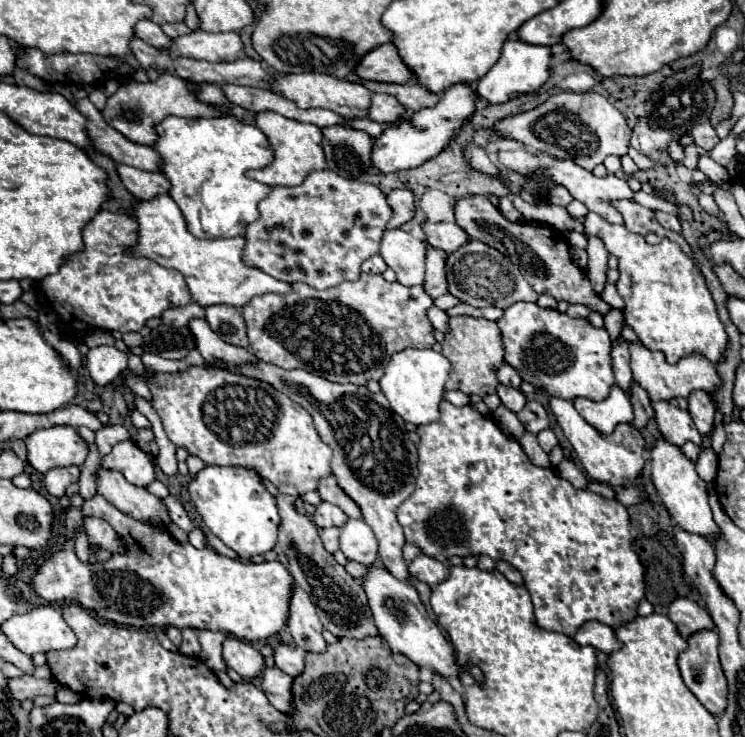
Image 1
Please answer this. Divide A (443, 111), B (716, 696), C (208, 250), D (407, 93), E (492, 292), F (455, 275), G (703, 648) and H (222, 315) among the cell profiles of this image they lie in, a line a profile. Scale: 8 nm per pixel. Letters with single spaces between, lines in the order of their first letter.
A
B G
C
D
E F
H

